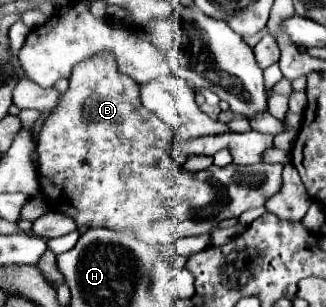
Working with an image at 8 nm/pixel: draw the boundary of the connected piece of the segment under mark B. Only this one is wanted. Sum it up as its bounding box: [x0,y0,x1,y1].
[37,53,281,245]

